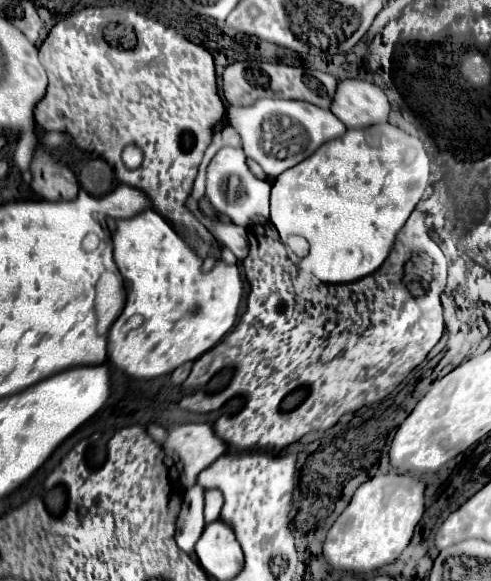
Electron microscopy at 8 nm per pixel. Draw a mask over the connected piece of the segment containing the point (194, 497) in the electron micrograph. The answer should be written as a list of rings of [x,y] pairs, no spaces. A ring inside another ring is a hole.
[[[191,485],[183,493],[183,503],[175,521],[175,541],[181,551],[193,555],[195,543],[199,541],[205,523],[203,523],[203,501],[205,489],[201,485]]]

